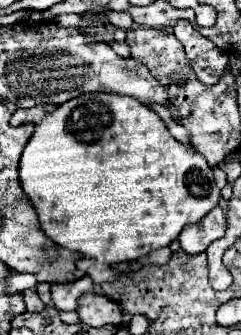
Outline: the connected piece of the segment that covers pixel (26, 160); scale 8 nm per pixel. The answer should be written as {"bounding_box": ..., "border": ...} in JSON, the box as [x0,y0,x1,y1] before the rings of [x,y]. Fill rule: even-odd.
{"bounding_box":[20,92,220,264],"border":[[[88,92],[88,94],[80,94],[64,104],[60,104],[54,112],[50,112],[34,130],[30,142],[26,144],[22,158],[20,158],[20,184],[22,190],[26,192],[26,196],[30,198],[30,202],[34,204],[42,230],[46,232],[46,236],[50,240],[54,240],[56,244],[74,250],[74,252],[82,252],[84,256],[90,256],[98,262],[104,264],[118,264],[118,262],[130,262],[136,260],[140,256],[150,254],[152,250],[160,250],[166,248],[172,240],[178,238],[180,230],[188,224],[200,222],[214,206],[218,206],[220,202],[220,188],[214,182],[212,176],[212,168],[208,166],[208,162],[204,162],[204,156],[198,154],[190,144],[182,144],[178,140],[172,138],[172,134],[168,132],[166,124],[160,120],[160,116],[144,106],[142,102],[138,102],[136,98],[130,96],[122,96],[122,94],[106,94],[106,92]]]}

